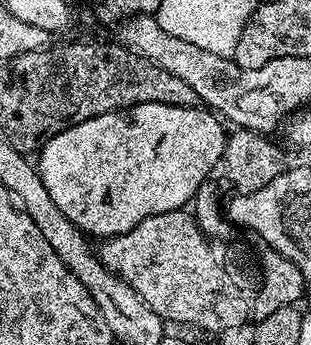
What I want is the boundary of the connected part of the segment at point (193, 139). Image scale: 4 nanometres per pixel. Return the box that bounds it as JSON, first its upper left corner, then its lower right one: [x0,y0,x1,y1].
[35,104,227,240]

